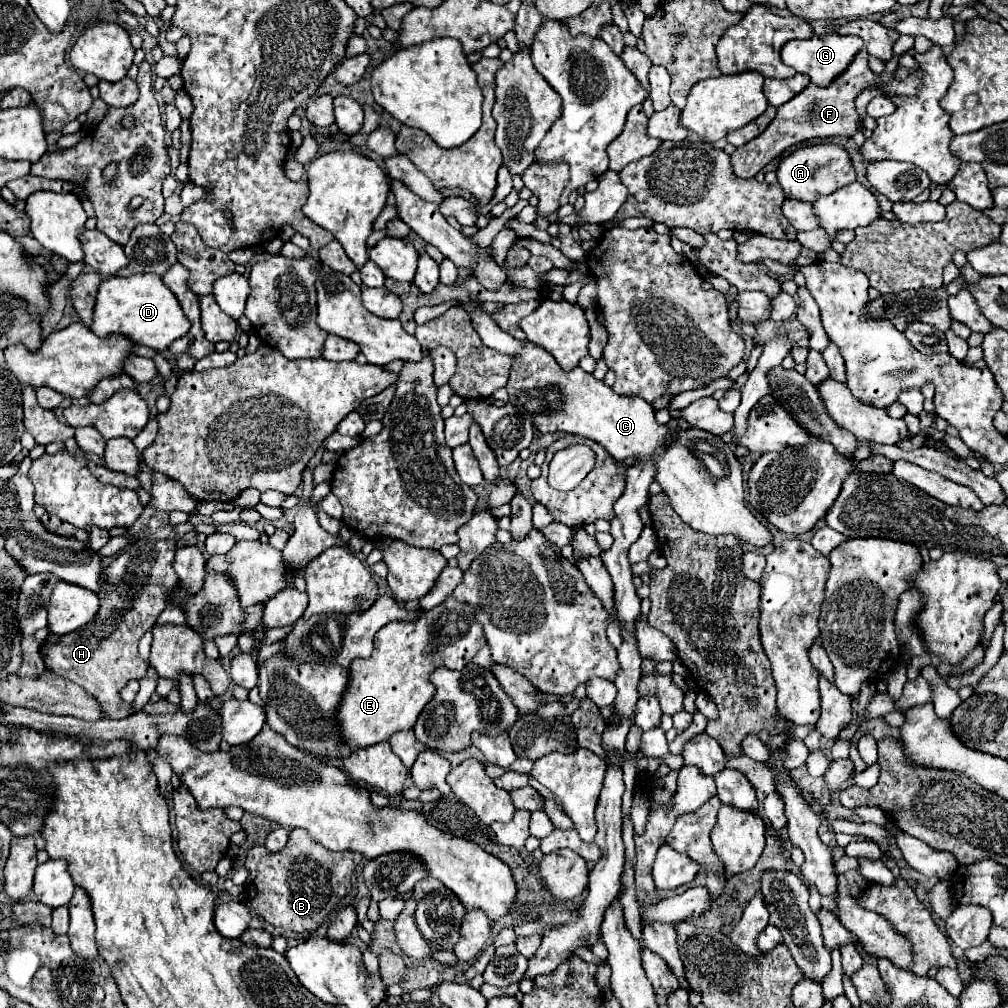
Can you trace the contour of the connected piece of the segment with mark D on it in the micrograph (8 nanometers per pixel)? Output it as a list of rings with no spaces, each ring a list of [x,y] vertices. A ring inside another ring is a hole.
[[[130,275],[130,277],[110,277],[100,283],[96,305],[94,305],[94,323],[90,329],[98,337],[124,335],[136,345],[146,345],[154,351],[164,351],[172,341],[184,337],[190,329],[190,321],[180,311],[176,297],[160,283],[160,275]]]

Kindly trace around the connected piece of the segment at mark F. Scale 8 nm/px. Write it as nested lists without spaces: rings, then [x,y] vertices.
[[[860,51],[860,55],[856,55],[856,61],[852,61],[852,67],[848,67],[846,75],[836,79],[836,83],[832,83],[832,87],[816,87],[810,83],[798,97],[794,97],[788,103],[778,107],[778,115],[766,127],[766,131],[762,131],[756,139],[744,143],[730,155],[732,171],[740,179],[752,179],[774,157],[778,157],[784,149],[788,149],[796,143],[802,143],[802,141],[808,141],[814,137],[834,137],[834,135],[852,137],[858,129],[858,113],[856,113],[854,99],[868,87],[868,83],[874,77],[876,75],[868,67],[868,53]]]

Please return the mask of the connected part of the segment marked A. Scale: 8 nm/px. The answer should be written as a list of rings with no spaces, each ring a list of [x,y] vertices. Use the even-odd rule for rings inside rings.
[[[818,143],[818,145],[806,145],[800,147],[792,153],[788,153],[778,169],[778,183],[784,189],[784,195],[790,199],[800,199],[806,203],[812,203],[812,199],[820,197],[820,195],[830,195],[840,187],[846,187],[850,183],[856,181],[856,173],[854,173],[854,165],[848,157],[848,151],[836,143]]]

